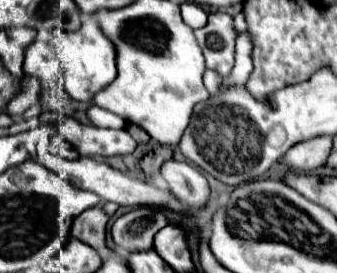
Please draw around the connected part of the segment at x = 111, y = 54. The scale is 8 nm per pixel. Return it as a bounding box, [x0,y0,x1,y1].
[49,20,117,102]

